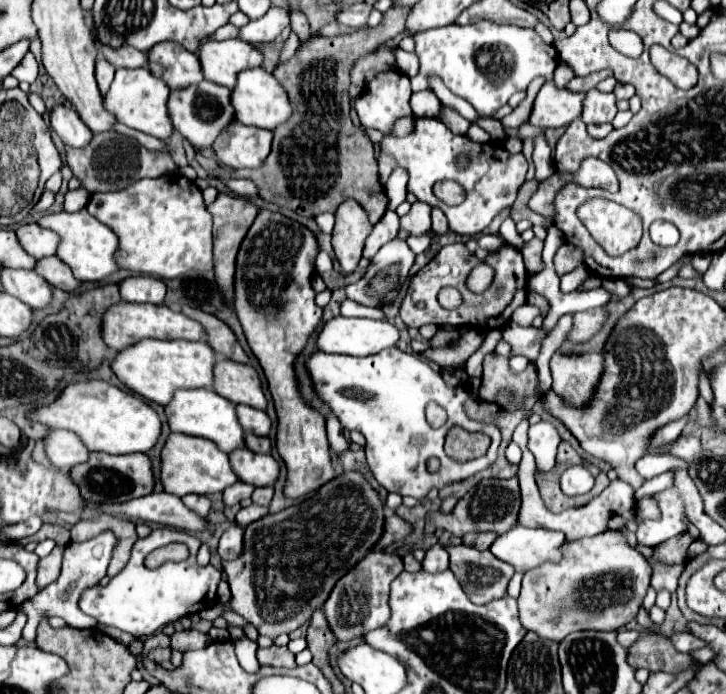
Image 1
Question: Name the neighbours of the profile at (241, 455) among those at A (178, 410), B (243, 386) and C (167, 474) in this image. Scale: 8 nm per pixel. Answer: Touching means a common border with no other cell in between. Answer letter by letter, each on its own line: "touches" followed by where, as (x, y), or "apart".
A: touches (236, 449)
B: apart
C: touches (232, 468)

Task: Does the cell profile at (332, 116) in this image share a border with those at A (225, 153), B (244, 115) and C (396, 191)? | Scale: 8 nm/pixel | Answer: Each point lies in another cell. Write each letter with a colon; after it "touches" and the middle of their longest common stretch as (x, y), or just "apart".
A: touches (268, 154)
B: touches (288, 99)
C: touches (387, 197)

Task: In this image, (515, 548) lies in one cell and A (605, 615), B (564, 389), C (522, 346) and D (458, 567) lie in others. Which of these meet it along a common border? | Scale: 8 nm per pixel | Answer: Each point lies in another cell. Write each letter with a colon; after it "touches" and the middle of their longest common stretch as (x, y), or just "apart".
A: touches (549, 562)
B: apart
C: apart
D: touches (502, 560)

